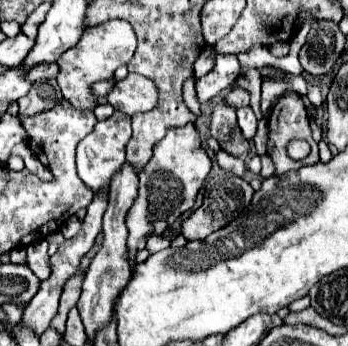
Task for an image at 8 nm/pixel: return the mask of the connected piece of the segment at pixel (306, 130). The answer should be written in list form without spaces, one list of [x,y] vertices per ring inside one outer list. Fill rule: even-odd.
[[[293,90],[285,92],[285,96],[273,108],[267,126],[269,126],[267,146],[269,146],[269,156],[275,164],[277,178],[287,174],[289,170],[299,170],[301,166],[319,162],[317,142],[311,138],[309,114],[297,92],[293,92]],[[297,138],[307,140],[311,144],[311,154],[305,160],[293,160],[287,154],[287,144]]]

